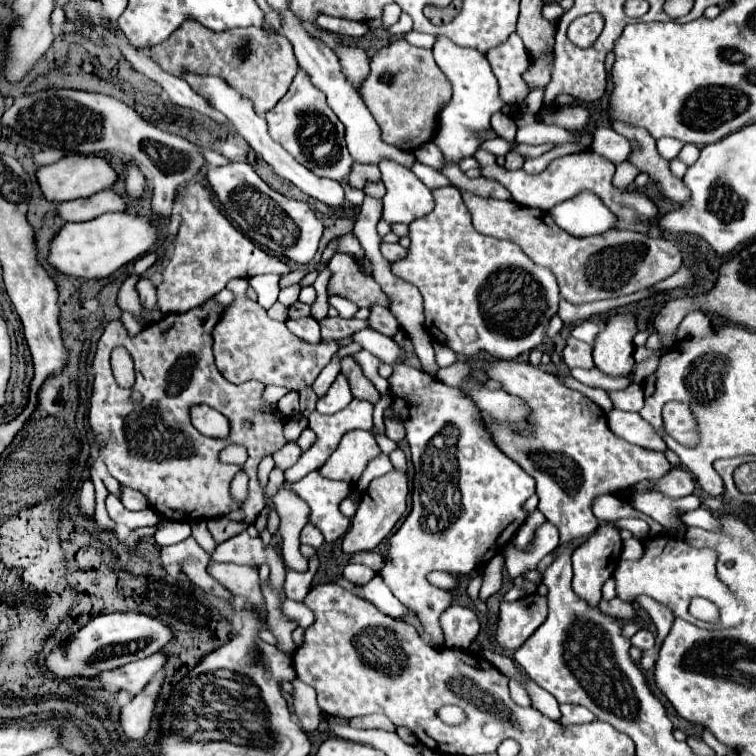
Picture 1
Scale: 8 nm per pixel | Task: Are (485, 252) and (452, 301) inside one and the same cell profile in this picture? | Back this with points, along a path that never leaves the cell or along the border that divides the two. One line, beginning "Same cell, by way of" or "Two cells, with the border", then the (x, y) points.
Same cell, by way of (473, 279)

